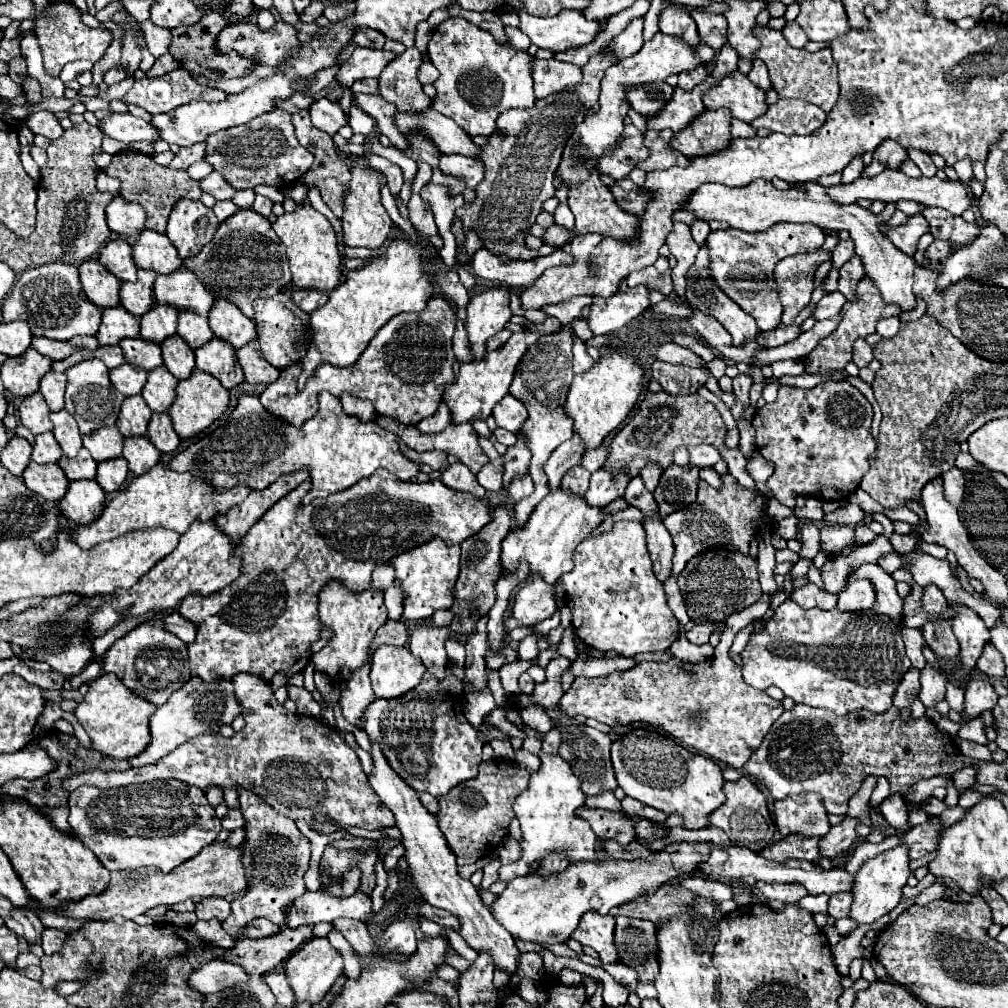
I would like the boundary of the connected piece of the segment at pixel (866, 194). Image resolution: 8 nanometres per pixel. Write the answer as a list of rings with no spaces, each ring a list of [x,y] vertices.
[[[887,169],[875,177],[859,177],[849,185],[835,185],[835,187],[827,187],[827,193],[833,201],[837,203],[855,203],[857,199],[869,199],[869,201],[885,201],[885,203],[895,203],[899,199],[909,199],[909,201],[917,201],[923,205],[935,205],[935,207],[943,207],[953,215],[961,215],[963,211],[971,209],[973,205],[973,197],[967,185],[963,185],[961,181],[949,181],[949,179],[939,179],[935,177],[917,177],[911,179],[905,173],[899,173],[897,169]]]

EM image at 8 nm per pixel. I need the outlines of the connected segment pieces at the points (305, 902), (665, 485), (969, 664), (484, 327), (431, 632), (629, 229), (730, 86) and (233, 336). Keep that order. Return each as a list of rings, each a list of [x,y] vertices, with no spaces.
[[[305,891],[301,897],[297,897],[285,915],[285,925],[291,929],[297,929],[301,925],[317,925],[317,923],[333,923],[339,917],[349,917],[349,919],[363,919],[367,913],[371,913],[371,899],[363,893],[353,893],[349,897],[335,897],[329,895],[327,891]]]
[[[673,463],[663,471],[659,485],[653,491],[663,519],[675,513],[677,509],[683,509],[695,503],[697,481],[699,481],[699,469],[693,469],[689,465],[681,467]]]
[[[951,605],[951,607],[957,611],[957,617],[953,617],[951,623],[961,645],[961,653],[959,653],[959,663],[951,671],[949,681],[955,683],[957,687],[963,687],[963,681],[975,669],[975,663],[983,647],[989,643],[991,635],[981,617],[977,617],[977,613],[973,613],[969,607],[965,605]]]
[[[495,287],[477,293],[467,307],[467,335],[471,341],[471,353],[481,361],[485,357],[485,341],[499,333],[511,319],[509,289]]]
[[[431,623],[417,625],[409,637],[409,651],[427,667],[429,673],[435,675],[437,681],[445,677],[447,667],[445,639],[448,637],[447,627],[435,627]]]
[[[591,171],[587,181],[581,183],[563,183],[561,177],[555,173],[555,181],[553,181],[555,189],[559,189],[561,185],[569,187],[569,209],[575,215],[575,235],[587,235],[587,233],[609,233],[615,237],[633,237],[633,233],[637,233],[637,217],[631,213],[625,213],[619,209],[617,201],[611,195],[611,189],[601,181],[599,171]]]
[[[739,69],[717,81],[703,97],[707,109],[727,107],[735,119],[751,123],[765,113],[765,93],[753,85]]]
[[[215,299],[209,311],[209,325],[215,337],[225,339],[235,349],[241,349],[245,343],[255,339],[255,321],[245,317],[237,305],[225,299]]]

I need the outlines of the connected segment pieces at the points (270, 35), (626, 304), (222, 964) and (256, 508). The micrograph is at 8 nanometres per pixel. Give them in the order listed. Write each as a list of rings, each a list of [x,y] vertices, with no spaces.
[[[247,21],[247,23],[235,23],[235,25],[227,25],[219,35],[217,35],[217,41],[215,41],[215,49],[217,53],[239,53],[241,57],[245,59],[251,59],[255,61],[257,65],[269,65],[269,67],[277,67],[281,65],[281,61],[285,61],[285,57],[297,47],[301,45],[299,39],[297,39],[297,31],[293,25],[285,23],[285,21],[279,21],[275,23],[273,29],[269,31],[259,31],[259,25],[253,23],[253,21]]]
[[[637,285],[627,291],[617,291],[615,295],[603,299],[595,297],[589,313],[589,327],[593,335],[605,335],[623,329],[629,321],[639,317],[651,307],[649,289]]]
[[[209,961],[195,969],[187,981],[187,985],[197,993],[217,993],[229,985],[247,981],[245,971],[239,965],[229,965],[227,961]]]
[[[297,471],[279,477],[263,491],[251,491],[249,497],[235,509],[229,509],[225,515],[219,515],[215,521],[219,527],[233,539],[243,537],[263,515],[265,511],[275,505],[281,497],[285,497],[289,491],[293,491],[297,485],[301,485],[309,477],[307,471]]]

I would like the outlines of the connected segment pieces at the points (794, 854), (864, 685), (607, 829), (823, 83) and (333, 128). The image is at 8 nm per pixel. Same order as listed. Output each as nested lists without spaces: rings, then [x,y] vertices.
[[[787,837],[771,847],[765,847],[759,851],[761,857],[775,861],[775,863],[785,863],[789,859],[805,859],[805,861],[815,861],[819,857],[819,839],[817,841],[809,841],[807,837]]]
[[[787,599],[775,611],[775,617],[765,623],[761,633],[753,633],[747,647],[741,651],[741,669],[747,685],[755,689],[767,689],[771,685],[779,687],[795,703],[805,703],[809,707],[825,707],[837,715],[845,715],[855,709],[869,709],[873,713],[885,713],[893,699],[893,689],[897,681],[909,671],[911,661],[905,655],[905,645],[899,629],[889,621],[889,617],[869,609],[859,613],[843,613],[839,609],[803,609],[795,601]]]
[[[581,807],[577,809],[577,815],[589,821],[591,829],[599,839],[617,839],[623,845],[631,843],[635,839],[635,825],[625,817],[623,813],[615,811],[605,811],[605,809],[591,809],[591,807]]]
[[[755,25],[753,33],[761,41],[761,47],[755,53],[755,57],[767,65],[769,79],[771,79],[771,85],[777,91],[777,95],[781,99],[803,99],[807,103],[821,107],[825,113],[829,113],[839,97],[837,65],[831,57],[831,49],[825,47],[825,49],[815,51],[815,53],[809,53],[805,49],[793,49],[785,41],[781,31],[773,31],[773,29],[761,27],[761,25]]]
[[[319,99],[311,105],[309,109],[311,113],[311,121],[317,129],[329,133],[329,135],[335,135],[345,123],[347,123],[347,117],[343,113],[343,109],[339,107],[339,103],[333,103],[329,99]]]

